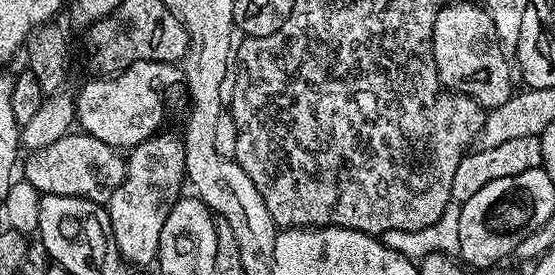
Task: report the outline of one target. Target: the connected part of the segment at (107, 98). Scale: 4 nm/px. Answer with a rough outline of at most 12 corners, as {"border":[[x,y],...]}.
{"border":[[135,62],[76,89],[80,131],[132,150],[154,139],[173,64]]}

